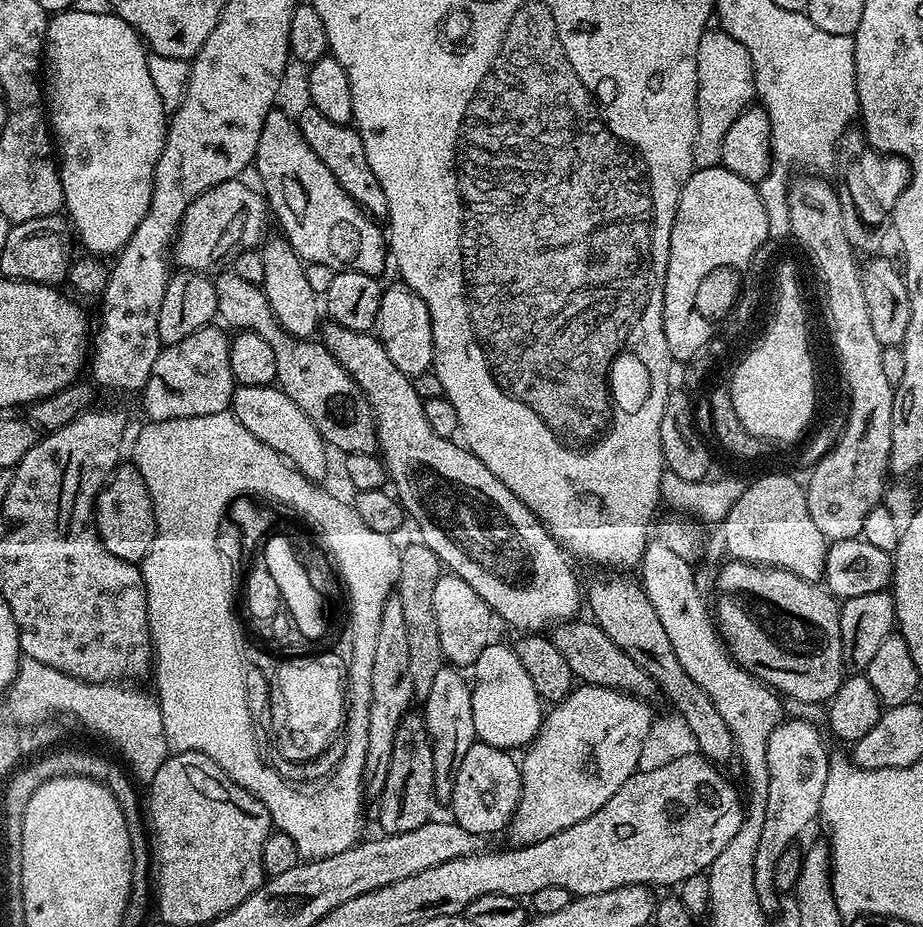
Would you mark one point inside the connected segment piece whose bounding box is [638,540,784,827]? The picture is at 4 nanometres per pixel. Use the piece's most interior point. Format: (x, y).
(753, 711)

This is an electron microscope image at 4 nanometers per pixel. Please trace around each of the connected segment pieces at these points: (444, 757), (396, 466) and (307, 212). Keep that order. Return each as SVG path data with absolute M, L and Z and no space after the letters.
M443 666L435 675L429 696L422 701L424 725L434 754L434 796L437 801L451 801L454 782L458 780L458 766L466 758L466 750L477 743L474 730L472 684L464 681L465 673L452 666Z
M331 322L323 325L322 336L323 332L324 337L322 337L322 343L324 347L327 348L333 358L348 371L350 378L354 378L354 382L362 390L362 394L368 399L372 417L376 419L376 443L378 445L378 452L384 461L384 467L388 469L388 479L391 487L394 489L396 499L399 500L401 508L404 509L405 513L410 517L410 520L413 520L413 522L420 527L419 539L437 555L441 565L443 565L451 575L470 582L470 586L474 586L474 590L478 590L478 594L488 603L488 607L492 609L493 613L495 613L499 619L501 616L510 627L517 628L517 633L540 634L555 625L573 619L573 617L579 613L576 611L582 608L582 588L576 585L576 576L572 573L571 566L568 565L569 557L566 555L563 547L557 544L556 539L548 533L548 529L544 527L542 521L536 516L536 513L531 512L473 452L468 451L467 447L461 446L455 439L447 440L438 434L434 434L433 428L430 427L430 422L426 422L426 410L424 409L425 400L418 394L418 390L414 390L414 386L412 385L413 377L402 374L402 370L398 370L398 366L394 366L394 362L390 362L390 354L386 354L386 350L382 346L380 339L366 332L346 330L346 326L338 326Z
M273 110L262 122L254 172L264 183L267 207L280 220L281 233L306 264L322 264L337 272L381 275L388 263L388 247L383 229L368 218L369 213L342 190L338 178L326 170L322 158L310 150L302 138L300 125L286 113Z

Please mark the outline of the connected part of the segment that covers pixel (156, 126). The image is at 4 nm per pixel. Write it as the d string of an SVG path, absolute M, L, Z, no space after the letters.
M69 10L55 13L48 21L48 34L44 37L42 53L42 96L46 101L46 119L50 125L51 135L54 137L55 151L58 153L60 181L64 191L64 208L79 243L80 240L84 243L83 251L100 258L108 258L108 255L111 257L119 253L124 243L130 238L130 234L138 230L138 222L146 218L146 210L150 210L150 198L154 190L154 172L164 149L164 137L168 135L169 117L162 106L162 98L158 98L158 90L154 90L154 78L150 78L148 57L146 45L139 34L121 16L112 12L94 14L93 12Z

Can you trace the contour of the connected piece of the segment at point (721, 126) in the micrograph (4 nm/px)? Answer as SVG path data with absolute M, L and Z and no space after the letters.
M705 30L702 42L698 42L698 134L696 135L696 149L694 150L694 165L696 168L715 168L722 158L722 138L726 138L726 130L734 126L734 118L738 118L745 110L753 107L757 99L756 75L754 66L750 62L750 54L738 38L730 38L722 30Z

